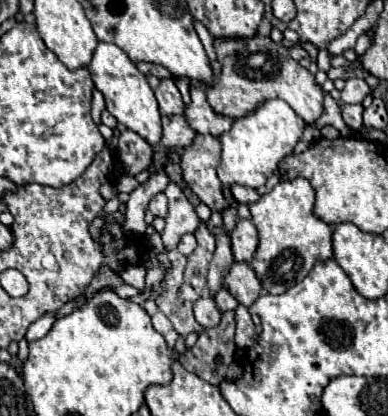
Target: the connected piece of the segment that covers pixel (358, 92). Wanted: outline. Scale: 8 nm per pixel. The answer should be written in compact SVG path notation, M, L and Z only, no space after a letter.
M348 79L346 87L342 89L342 101L344 103L362 103L364 97L370 93L370 87L364 79Z

